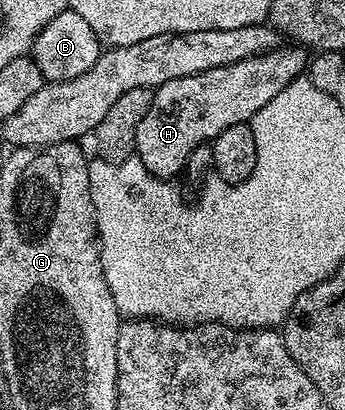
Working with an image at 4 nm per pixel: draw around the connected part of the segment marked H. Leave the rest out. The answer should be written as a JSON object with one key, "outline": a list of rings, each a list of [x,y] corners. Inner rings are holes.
{"outline":[[[280,47],[262,57],[241,59],[225,67],[213,67],[192,77],[169,79],[154,90],[149,111],[137,127],[135,152],[139,162],[155,177],[175,179],[184,172],[189,155],[199,145],[215,140],[225,127],[250,122],[277,91],[293,83],[308,68],[309,61],[299,47]]]}

